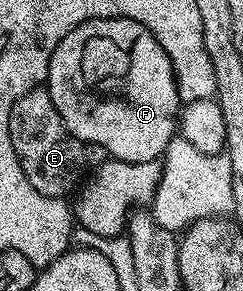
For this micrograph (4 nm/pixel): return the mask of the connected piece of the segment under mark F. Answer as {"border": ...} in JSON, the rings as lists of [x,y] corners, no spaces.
{"border":[[[89,19],[76,25],[76,29],[68,32],[64,41],[60,41],[60,45],[56,45],[50,58],[50,68],[46,70],[44,86],[52,97],[52,105],[56,107],[56,113],[60,113],[60,121],[65,125],[67,133],[77,137],[82,144],[96,142],[98,145],[104,145],[111,159],[119,159],[124,162],[161,160],[166,154],[166,147],[170,140],[175,138],[176,120],[180,115],[180,100],[178,98],[178,82],[174,76],[174,66],[168,53],[164,53],[164,49],[156,41],[154,34],[147,27],[131,19]]]}

